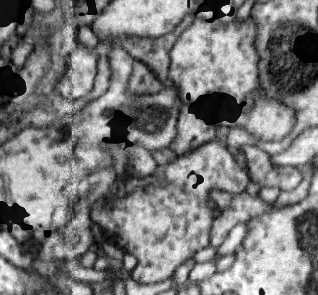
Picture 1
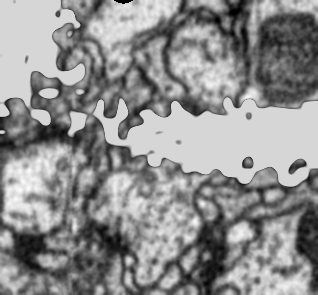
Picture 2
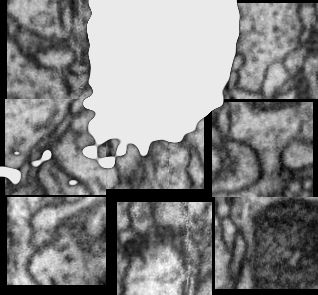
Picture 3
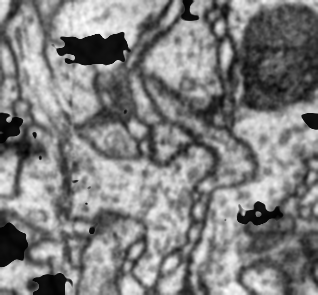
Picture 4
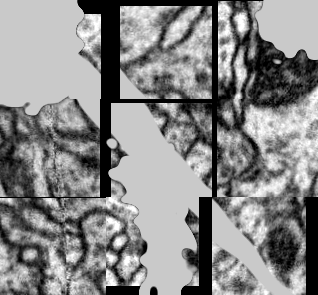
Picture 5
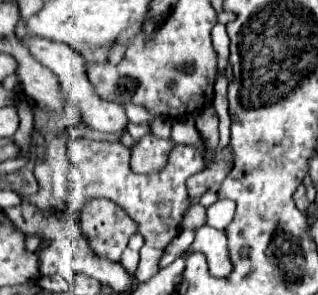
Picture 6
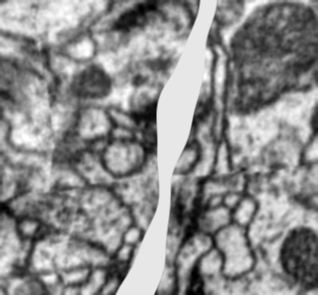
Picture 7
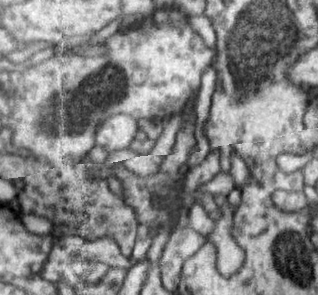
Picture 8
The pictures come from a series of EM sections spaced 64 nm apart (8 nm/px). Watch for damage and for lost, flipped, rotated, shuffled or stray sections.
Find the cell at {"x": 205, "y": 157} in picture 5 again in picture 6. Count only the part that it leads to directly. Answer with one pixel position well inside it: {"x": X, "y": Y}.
{"x": 156, "y": 202}

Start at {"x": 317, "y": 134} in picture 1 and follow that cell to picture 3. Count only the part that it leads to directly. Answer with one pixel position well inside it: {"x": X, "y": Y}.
{"x": 299, "y": 157}

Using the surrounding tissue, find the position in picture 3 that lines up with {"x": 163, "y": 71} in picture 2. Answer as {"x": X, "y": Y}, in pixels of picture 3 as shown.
{"x": 62, "y": 167}

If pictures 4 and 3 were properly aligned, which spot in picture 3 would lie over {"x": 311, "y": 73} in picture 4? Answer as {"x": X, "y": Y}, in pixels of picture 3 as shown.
{"x": 314, "y": 263}

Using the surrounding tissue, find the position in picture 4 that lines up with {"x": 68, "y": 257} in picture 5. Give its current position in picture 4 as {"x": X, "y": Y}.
{"x": 74, "y": 252}

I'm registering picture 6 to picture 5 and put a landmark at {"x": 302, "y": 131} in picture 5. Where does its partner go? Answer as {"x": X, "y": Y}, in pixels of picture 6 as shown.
{"x": 293, "y": 135}

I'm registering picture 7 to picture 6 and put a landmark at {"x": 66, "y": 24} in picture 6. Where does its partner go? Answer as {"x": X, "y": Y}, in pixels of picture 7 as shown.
{"x": 29, "y": 20}

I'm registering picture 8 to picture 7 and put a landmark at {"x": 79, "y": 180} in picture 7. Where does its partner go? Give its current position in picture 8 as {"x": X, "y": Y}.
{"x": 108, "y": 177}

